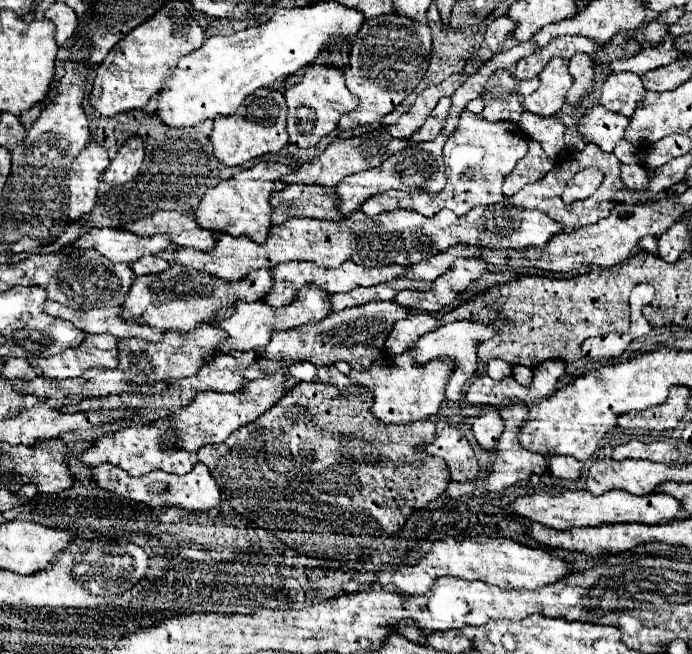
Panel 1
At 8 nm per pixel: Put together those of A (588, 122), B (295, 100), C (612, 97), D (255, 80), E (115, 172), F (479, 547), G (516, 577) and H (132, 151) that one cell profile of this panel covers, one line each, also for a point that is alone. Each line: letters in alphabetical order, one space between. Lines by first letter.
A
B
C
D
E H
F G

